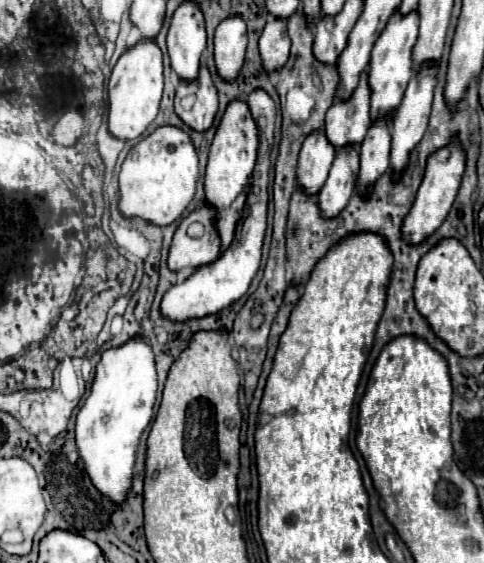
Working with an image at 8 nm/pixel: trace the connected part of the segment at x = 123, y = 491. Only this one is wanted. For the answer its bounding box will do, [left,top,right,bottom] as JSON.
[77,337,157,507]

